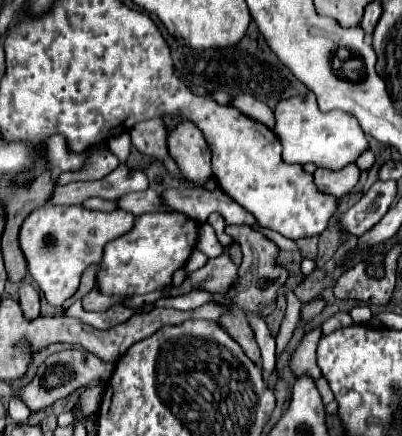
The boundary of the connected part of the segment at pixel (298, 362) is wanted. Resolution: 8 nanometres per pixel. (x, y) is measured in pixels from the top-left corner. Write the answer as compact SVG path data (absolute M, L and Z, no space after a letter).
M321 327L311 329L309 333L305 333L305 337L301 339L301 343L293 351L291 369L293 369L293 373L297 377L309 375L313 381L317 381L321 377L321 371L317 369L317 353L315 353L319 337L321 337Z

